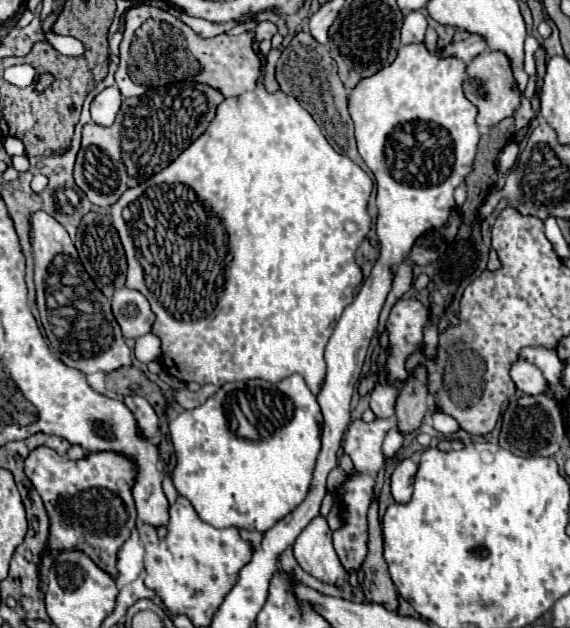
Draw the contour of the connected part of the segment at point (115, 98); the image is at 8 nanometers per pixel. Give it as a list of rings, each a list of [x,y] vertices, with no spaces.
[[[110,86],[106,90],[102,90],[100,94],[96,94],[96,98],[90,104],[90,114],[92,114],[92,122],[100,124],[100,126],[110,126],[120,110],[120,90],[116,86]]]

